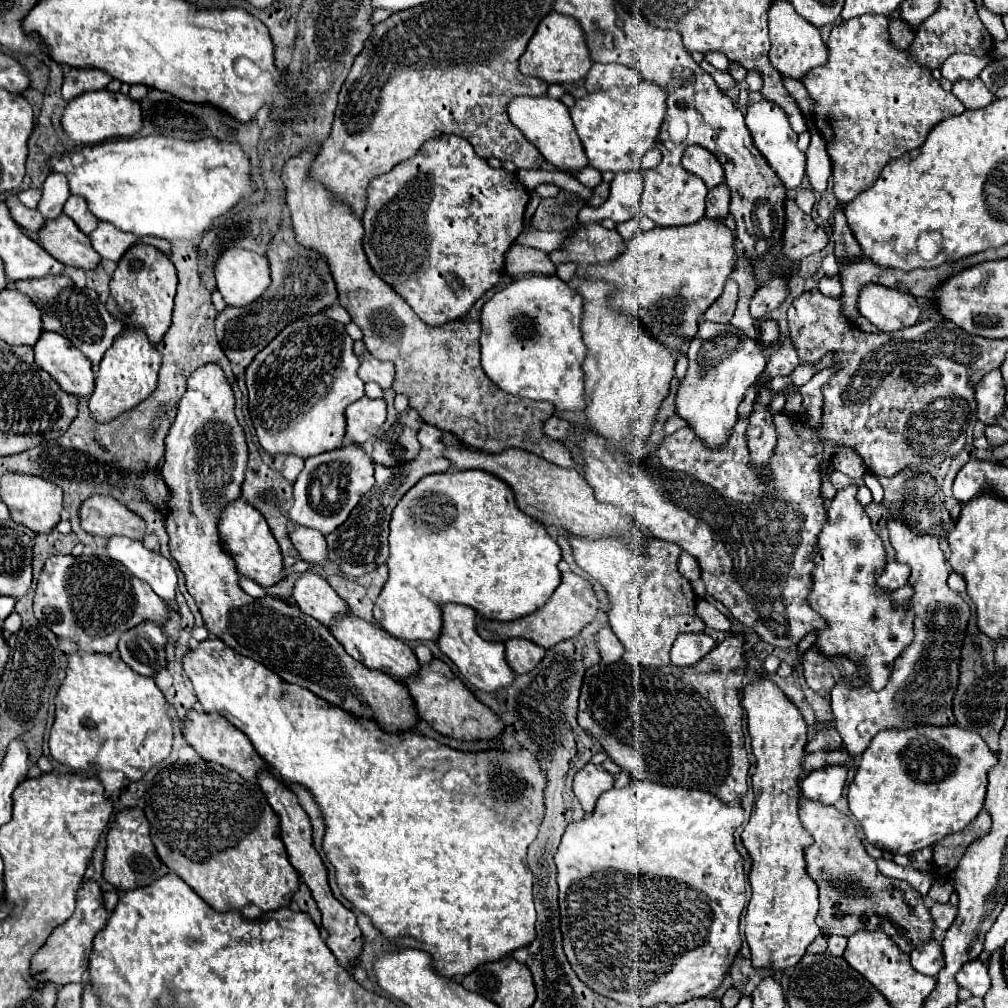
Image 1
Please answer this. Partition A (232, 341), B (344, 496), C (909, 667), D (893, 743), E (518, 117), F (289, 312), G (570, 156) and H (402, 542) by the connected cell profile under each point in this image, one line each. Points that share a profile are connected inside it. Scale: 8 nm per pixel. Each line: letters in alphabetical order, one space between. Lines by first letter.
A F
B
C
D
E G
H

